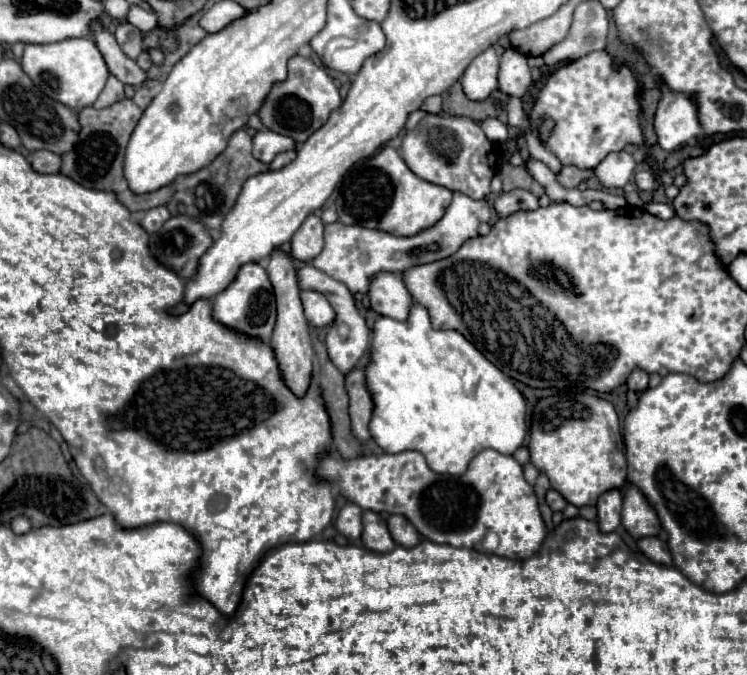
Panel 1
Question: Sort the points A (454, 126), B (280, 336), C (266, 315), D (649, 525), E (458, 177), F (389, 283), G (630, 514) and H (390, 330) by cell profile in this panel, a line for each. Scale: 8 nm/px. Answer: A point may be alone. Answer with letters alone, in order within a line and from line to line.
A E
B
C
D G
F
H

